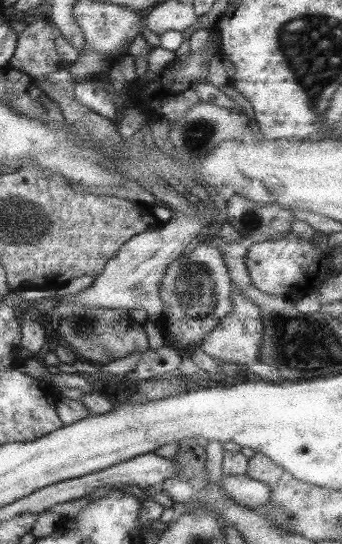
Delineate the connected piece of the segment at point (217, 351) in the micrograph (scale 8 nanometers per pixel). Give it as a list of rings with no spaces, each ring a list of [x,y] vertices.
[[[232,289],[233,310],[221,319],[221,322],[202,337],[200,348],[211,356],[216,362],[223,364],[237,364],[240,367],[246,364],[255,364],[260,362],[262,343],[264,342],[264,318],[262,310],[254,305],[237,289]]]

